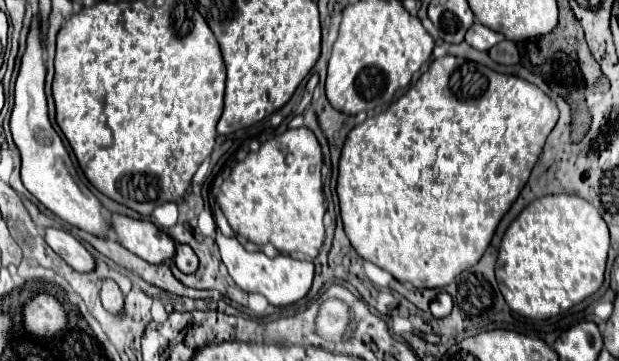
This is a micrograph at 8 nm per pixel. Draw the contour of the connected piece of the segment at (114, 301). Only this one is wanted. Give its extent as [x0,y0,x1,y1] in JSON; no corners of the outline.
[101,280,123,314]

